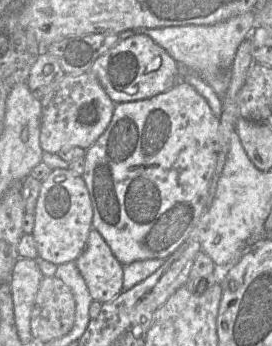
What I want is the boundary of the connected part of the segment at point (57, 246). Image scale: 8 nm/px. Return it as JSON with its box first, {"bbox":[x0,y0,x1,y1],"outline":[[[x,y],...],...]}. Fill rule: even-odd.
{"bbox":[32,169,93,266],"outline":[[[54,169],[41,182],[34,214],[32,236],[38,257],[57,266],[75,262],[86,247],[92,227],[93,207],[82,176],[68,169]]]}

